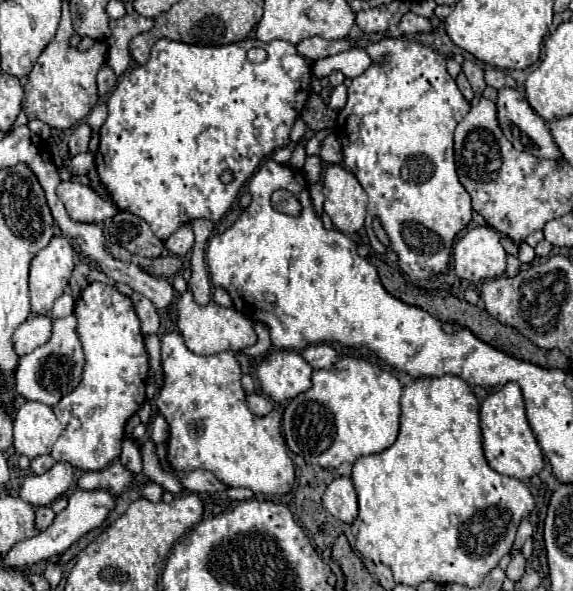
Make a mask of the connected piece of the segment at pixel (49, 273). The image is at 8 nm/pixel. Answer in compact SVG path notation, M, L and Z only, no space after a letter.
M52 237L30 263L30 301L34 315L48 315L74 269L74 249L66 237Z

